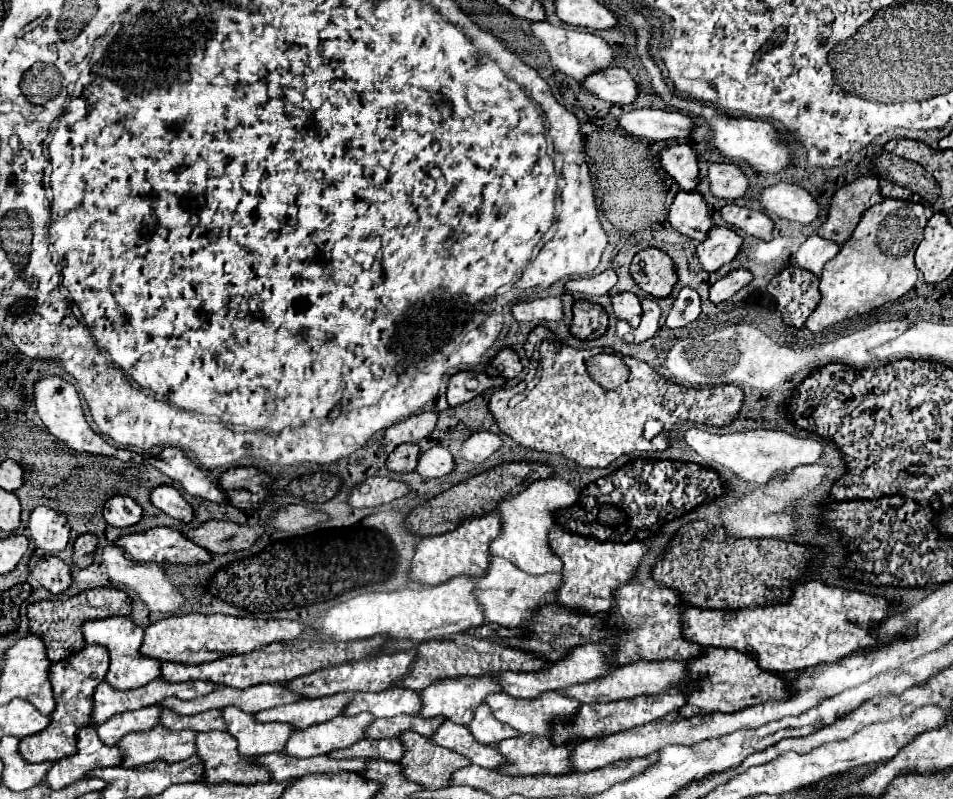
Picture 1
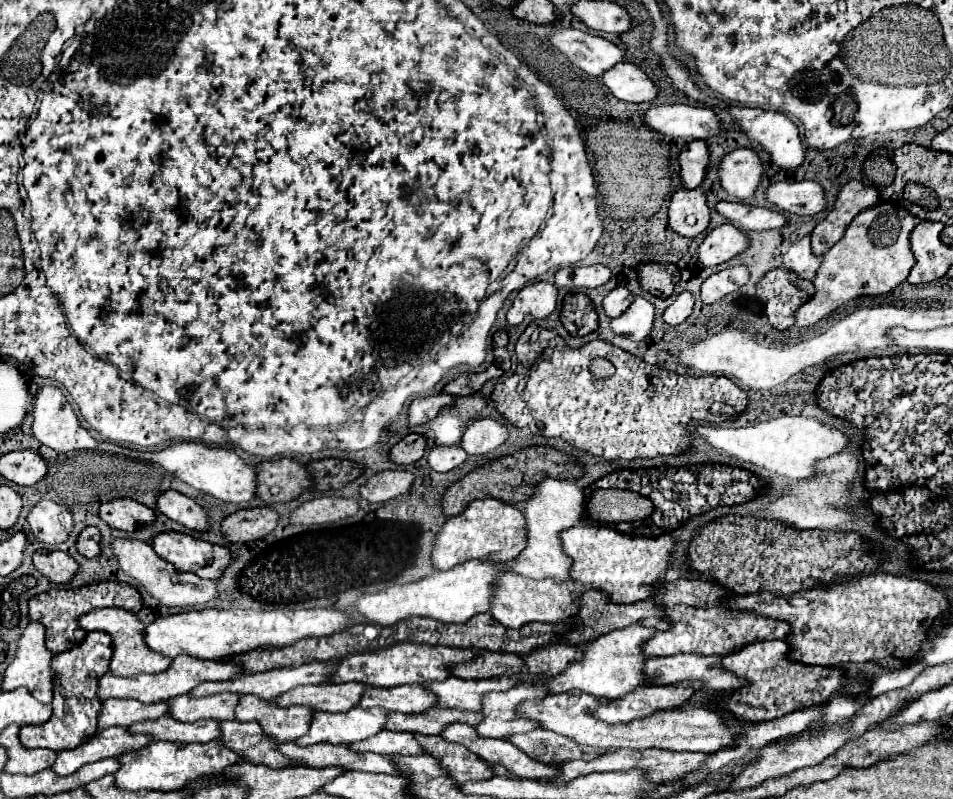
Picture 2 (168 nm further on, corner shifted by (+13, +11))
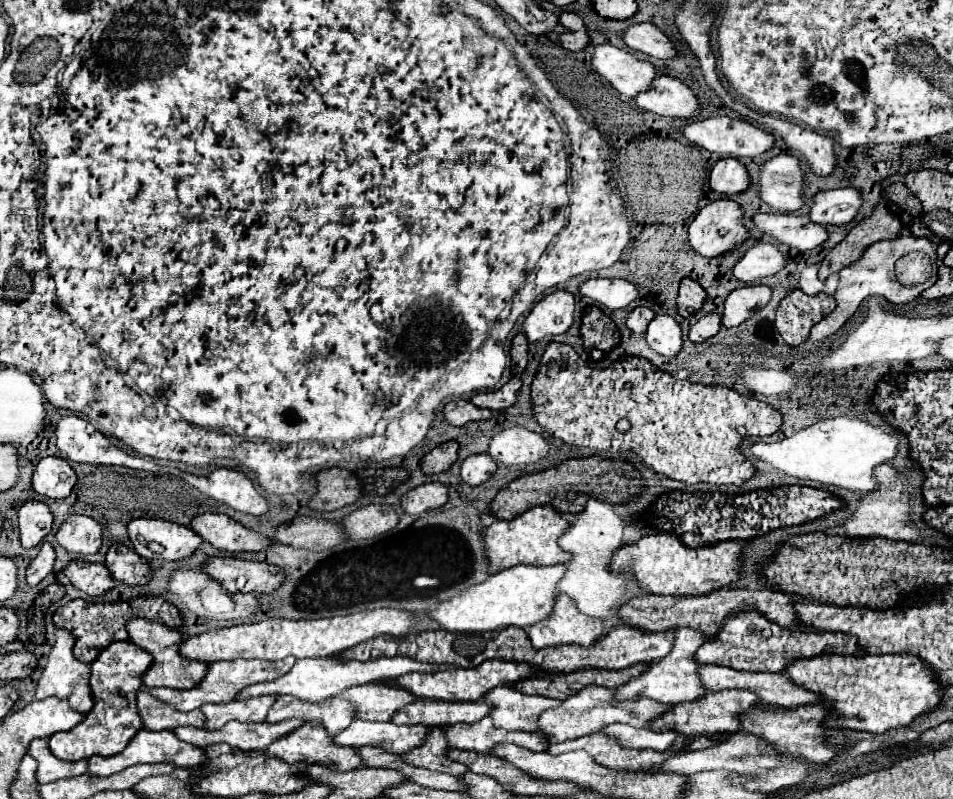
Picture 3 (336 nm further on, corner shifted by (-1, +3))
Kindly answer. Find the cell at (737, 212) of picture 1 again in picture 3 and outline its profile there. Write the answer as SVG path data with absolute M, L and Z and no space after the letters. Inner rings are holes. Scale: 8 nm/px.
M756 213L752 223L764 233L774 237L778 243L784 243L798 251L810 251L822 245L828 237L826 229L818 223L812 223L810 217L796 215L774 215L774 213Z

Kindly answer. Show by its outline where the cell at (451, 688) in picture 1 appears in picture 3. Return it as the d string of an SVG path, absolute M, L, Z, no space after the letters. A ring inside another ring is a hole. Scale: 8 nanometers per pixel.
M506 685L490 689L482 699L492 705L488 717L494 721L494 727L506 731L536 731L538 715L560 705L558 699L526 695Z

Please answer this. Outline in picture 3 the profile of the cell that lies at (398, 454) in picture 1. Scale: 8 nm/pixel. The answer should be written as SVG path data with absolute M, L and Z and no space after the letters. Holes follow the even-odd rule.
M448 441L448 443L442 443L442 445L434 447L420 461L422 473L432 475L432 473L446 471L456 461L456 451L458 451L458 443L456 441L452 441L452 443Z

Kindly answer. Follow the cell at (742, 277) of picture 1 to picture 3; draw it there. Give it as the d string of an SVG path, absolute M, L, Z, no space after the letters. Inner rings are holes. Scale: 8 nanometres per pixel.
M744 285L734 289L726 301L722 311L722 325L736 327L750 317L756 307L764 307L770 299L772 291L768 285Z

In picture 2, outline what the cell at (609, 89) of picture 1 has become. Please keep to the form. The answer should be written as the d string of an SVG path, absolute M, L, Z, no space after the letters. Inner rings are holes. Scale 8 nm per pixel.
M628 61L618 63L610 71L606 71L604 83L614 93L614 97L622 101L650 103L658 95L654 81L638 65Z

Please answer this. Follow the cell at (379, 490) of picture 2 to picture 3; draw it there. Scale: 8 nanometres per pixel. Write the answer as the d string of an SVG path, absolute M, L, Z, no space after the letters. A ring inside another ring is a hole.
M424 483L424 485L418 485L412 491L408 491L400 499L400 507L404 513L420 515L424 511L442 507L446 503L446 499L448 499L448 491L442 483Z

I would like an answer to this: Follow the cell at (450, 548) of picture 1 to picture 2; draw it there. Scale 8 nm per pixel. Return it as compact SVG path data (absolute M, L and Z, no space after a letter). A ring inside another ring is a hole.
M482 499L468 505L468 509L456 517L450 517L436 537L432 565L438 571L448 571L456 563L470 559L482 561L510 561L526 547L526 519L522 511L510 503L498 499Z

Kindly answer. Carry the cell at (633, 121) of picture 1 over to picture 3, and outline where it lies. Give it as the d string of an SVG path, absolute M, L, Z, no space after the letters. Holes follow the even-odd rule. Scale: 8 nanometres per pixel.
M710 117L710 119L702 119L702 121L690 121L682 127L682 135L696 147L704 147L710 153L730 155L736 159L756 157L774 145L774 135L770 135L742 119L732 119L732 117Z

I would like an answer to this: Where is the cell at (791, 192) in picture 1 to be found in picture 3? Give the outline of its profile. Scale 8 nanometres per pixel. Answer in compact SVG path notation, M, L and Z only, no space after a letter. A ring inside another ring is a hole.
M854 187L820 191L814 195L810 219L820 225L846 225L862 205L860 191Z

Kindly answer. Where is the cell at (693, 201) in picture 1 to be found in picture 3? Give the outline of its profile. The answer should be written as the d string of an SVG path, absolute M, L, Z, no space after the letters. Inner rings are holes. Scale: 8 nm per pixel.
M728 199L708 203L694 215L688 239L694 251L704 257L718 257L724 251L730 251L736 243L748 239L740 205Z

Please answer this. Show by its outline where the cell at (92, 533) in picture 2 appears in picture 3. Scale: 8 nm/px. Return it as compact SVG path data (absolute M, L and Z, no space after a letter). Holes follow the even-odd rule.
M122 543L110 545L104 565L116 581L124 581L128 585L144 585L150 579L148 561L138 557L132 549L128 549Z

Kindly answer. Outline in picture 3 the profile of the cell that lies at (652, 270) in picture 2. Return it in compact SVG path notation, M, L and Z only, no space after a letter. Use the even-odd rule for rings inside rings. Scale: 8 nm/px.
M690 277L682 279L680 293L678 293L678 313L682 317L690 317L692 313L696 313L702 307L704 299L706 299L706 291L696 279Z

